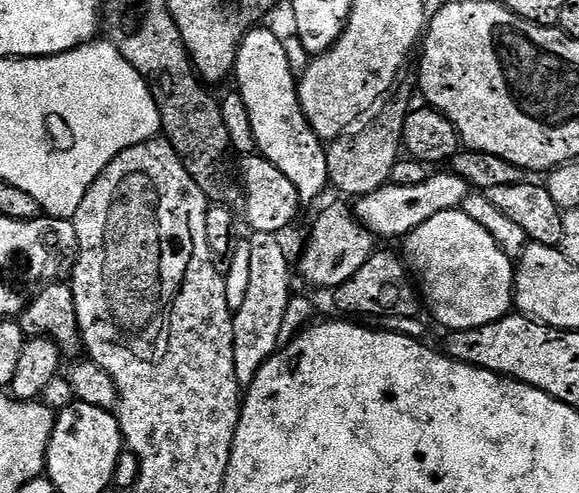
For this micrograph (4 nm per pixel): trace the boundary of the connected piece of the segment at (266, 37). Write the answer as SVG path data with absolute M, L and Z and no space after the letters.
M249 28L236 56L234 81L240 84L240 97L252 124L259 156L265 157L300 193L301 202L312 201L330 185L328 155L321 138L317 137L300 108L297 74L292 74L288 53L280 37L272 29Z

